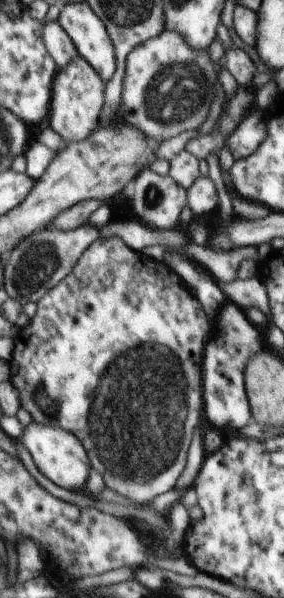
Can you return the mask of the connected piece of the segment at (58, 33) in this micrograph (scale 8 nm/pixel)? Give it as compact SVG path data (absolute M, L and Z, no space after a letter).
M59 20L46 23L44 37L46 38L46 46L58 64L61 65L61 68L68 68L70 64L74 64L74 60L82 57L77 42L70 36L63 24L60 24Z

